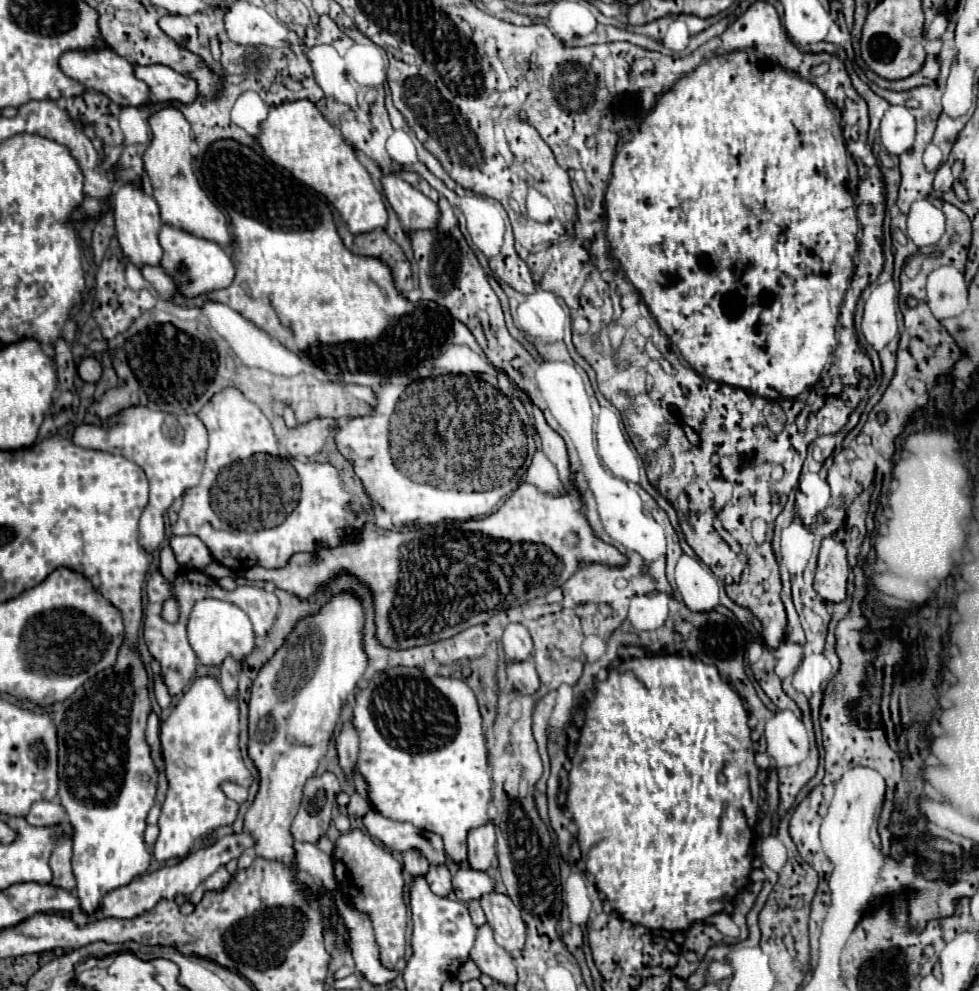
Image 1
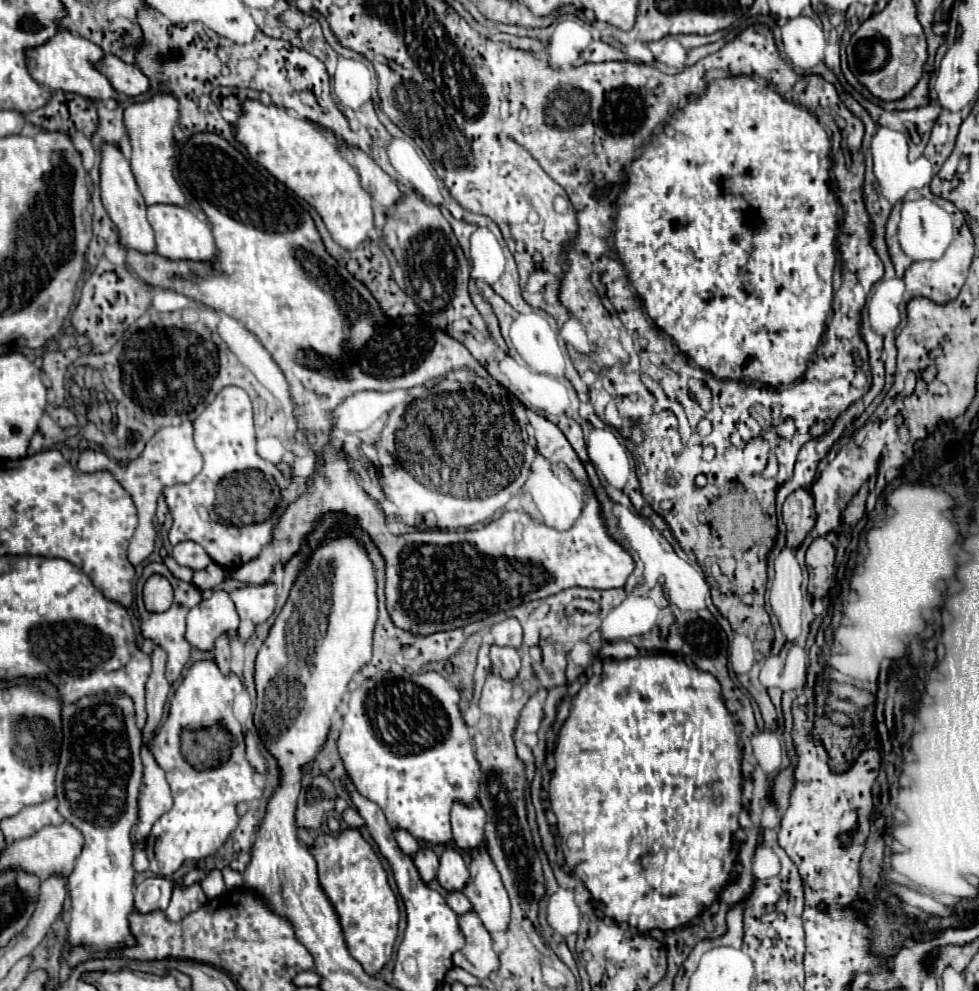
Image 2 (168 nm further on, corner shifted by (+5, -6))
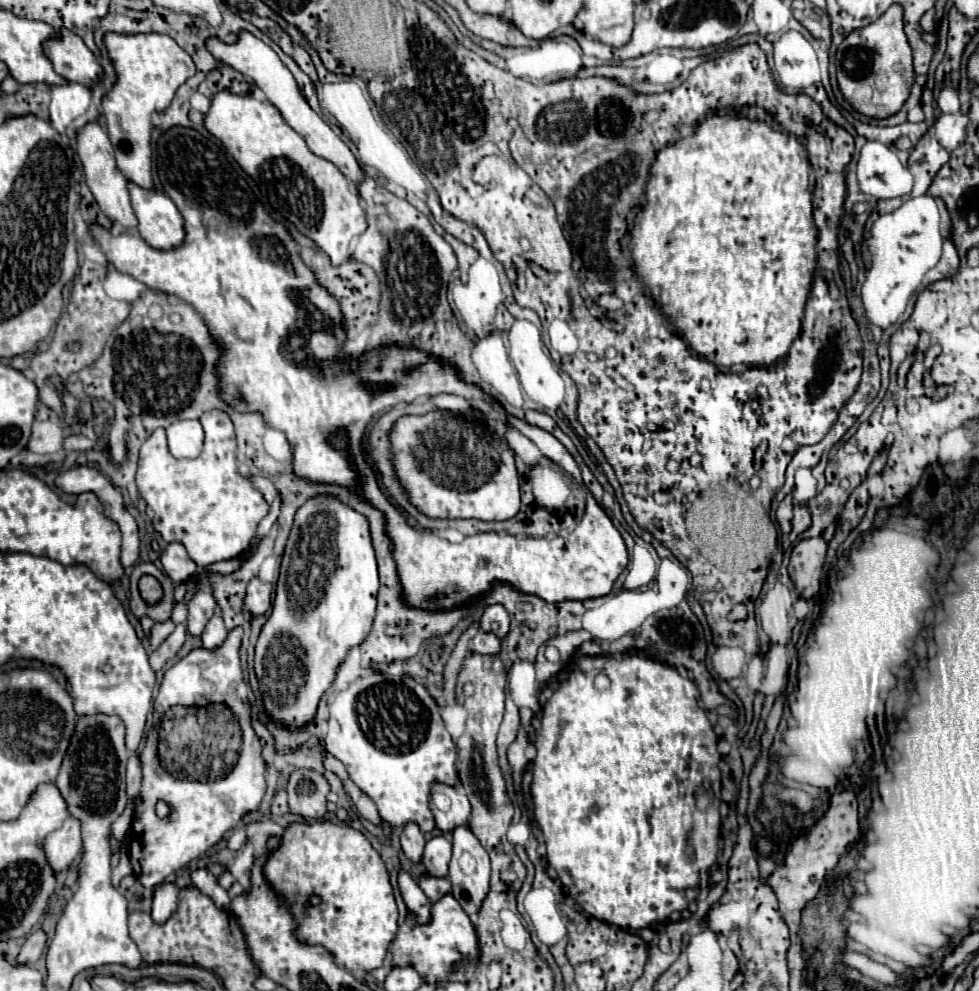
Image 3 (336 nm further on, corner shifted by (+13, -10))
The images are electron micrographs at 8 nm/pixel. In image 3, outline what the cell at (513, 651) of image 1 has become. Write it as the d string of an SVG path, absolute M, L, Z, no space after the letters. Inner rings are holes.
M501 605L487 607L481 617L481 631L491 631L493 635L499 635L499 639L507 637L509 631L509 615Z

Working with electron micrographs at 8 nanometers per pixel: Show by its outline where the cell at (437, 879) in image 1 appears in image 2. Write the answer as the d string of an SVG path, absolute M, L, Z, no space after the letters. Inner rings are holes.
M421 847L415 855L413 855L413 861L419 869L419 875L425 883L429 883L431 879L437 877L437 869L439 869L439 859L435 855L435 851L431 847Z

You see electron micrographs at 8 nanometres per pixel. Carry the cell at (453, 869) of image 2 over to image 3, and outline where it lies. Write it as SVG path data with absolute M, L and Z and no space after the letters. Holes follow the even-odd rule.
M443 835L431 837L423 853L423 865L427 867L429 875L447 877L449 861L451 861L451 843Z

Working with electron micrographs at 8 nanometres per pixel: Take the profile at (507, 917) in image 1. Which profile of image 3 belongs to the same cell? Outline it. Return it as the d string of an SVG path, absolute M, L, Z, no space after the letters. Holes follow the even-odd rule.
M457 827L453 831L453 857L449 863L449 881L453 885L453 897L459 901L467 915L477 915L483 899L487 897L491 877L491 863L487 851L481 847L479 839L471 833L469 827Z

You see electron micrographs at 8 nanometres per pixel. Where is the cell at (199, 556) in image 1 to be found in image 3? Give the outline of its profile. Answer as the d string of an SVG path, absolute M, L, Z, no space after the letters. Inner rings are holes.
M169 543L165 551L161 553L161 563L165 573L173 579L173 583L183 583L187 577L191 577L197 571L195 561L187 555L185 547L181 543Z

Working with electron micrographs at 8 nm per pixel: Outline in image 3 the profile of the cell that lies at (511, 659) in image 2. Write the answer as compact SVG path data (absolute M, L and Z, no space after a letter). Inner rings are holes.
M479 631L473 639L473 651L475 653L481 653L481 655L499 655L499 651L503 649L503 643L501 639L497 639L495 635L491 633L485 633L485 631Z

